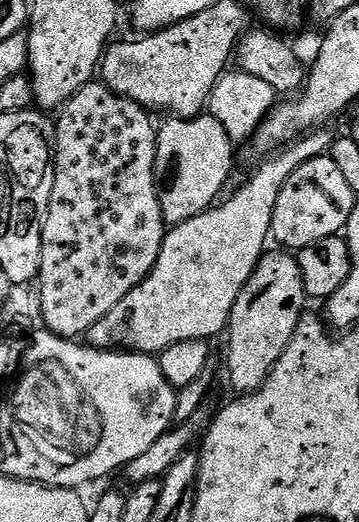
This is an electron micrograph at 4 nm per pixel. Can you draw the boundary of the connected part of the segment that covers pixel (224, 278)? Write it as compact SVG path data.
M317 128L288 143L286 148L265 157L248 182L242 183L232 195L229 193L212 209L171 227L146 280L88 330L87 345L97 350L140 351L158 356L170 344L182 340L213 340L219 334L221 337L227 331L230 312L242 288L254 276L261 256L269 249L272 209L278 204L286 180L302 164L325 157L333 141L334 134L328 128Z

